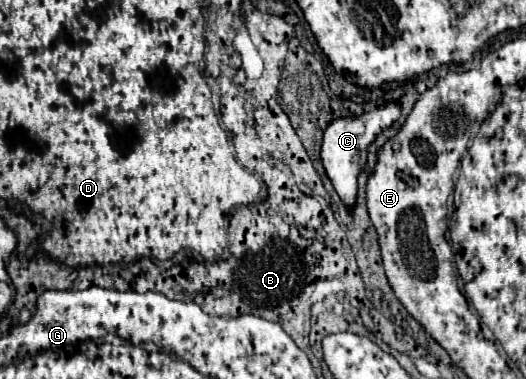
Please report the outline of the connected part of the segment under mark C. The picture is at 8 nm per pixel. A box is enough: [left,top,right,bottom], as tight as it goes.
[322,102,400,208]

